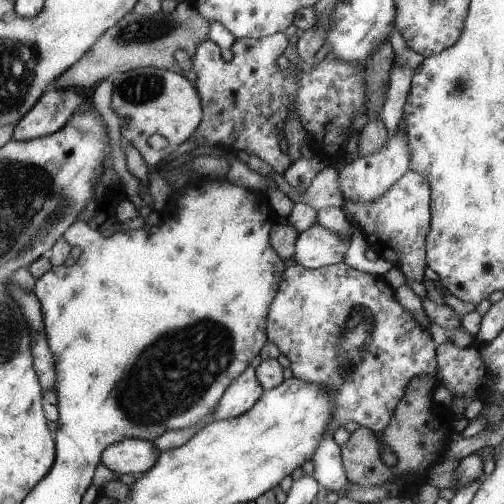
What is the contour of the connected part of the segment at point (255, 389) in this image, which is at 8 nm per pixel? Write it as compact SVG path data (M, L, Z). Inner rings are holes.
M250 365L236 376L223 391L211 414L213 420L230 419L249 410L264 390L256 379L255 369Z

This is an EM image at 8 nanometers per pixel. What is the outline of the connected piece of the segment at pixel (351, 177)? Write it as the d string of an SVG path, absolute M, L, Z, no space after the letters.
M398 128L386 136L386 142L377 152L349 161L338 170L338 185L345 201L352 203L372 203L380 197L404 172L409 164L408 139L401 136Z

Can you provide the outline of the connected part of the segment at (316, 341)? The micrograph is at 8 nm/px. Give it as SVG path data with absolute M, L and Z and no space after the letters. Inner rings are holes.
M343 262L316 269L296 264L285 267L281 273L265 316L266 340L275 344L280 354L288 358L292 376L321 385L330 396L331 420L310 458L314 466L312 477L320 488L327 491L346 491L349 484L340 457L340 446L332 439L335 430L353 420L374 433L380 433L389 422L409 380L417 376L436 378L437 345L433 343L428 329L421 329L412 314L395 301L393 292L394 289L383 281L382 276L362 273Z

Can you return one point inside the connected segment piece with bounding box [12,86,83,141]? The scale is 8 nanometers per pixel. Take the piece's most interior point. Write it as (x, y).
(53, 107)

